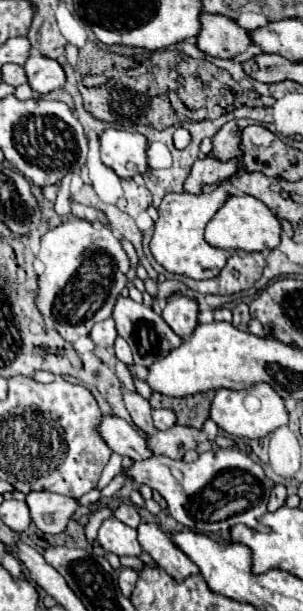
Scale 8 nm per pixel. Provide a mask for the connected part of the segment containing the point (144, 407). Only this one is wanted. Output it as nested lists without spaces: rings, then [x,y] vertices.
[[[124,392],[124,404],[132,416],[132,422],[148,436],[152,436],[156,432],[154,424],[152,424],[152,408],[148,404],[148,400],[144,400],[138,392]]]

